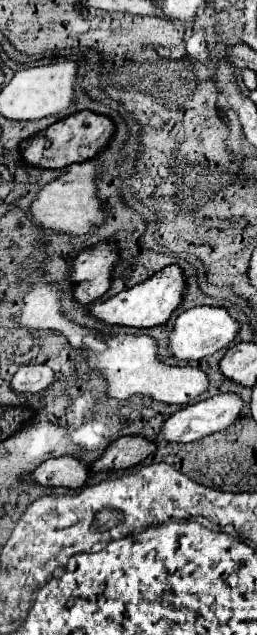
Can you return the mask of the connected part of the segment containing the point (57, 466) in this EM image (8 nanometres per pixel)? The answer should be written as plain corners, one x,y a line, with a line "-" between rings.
64,455
62,459
48,459
38,465
28,481
40,487
66,487
66,489
80,489
88,479
88,465
78,463
78,459
70,459

